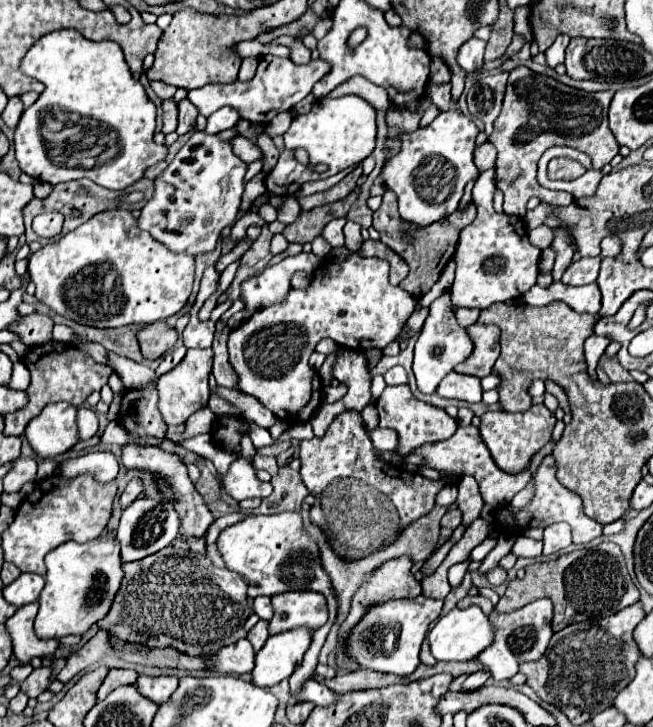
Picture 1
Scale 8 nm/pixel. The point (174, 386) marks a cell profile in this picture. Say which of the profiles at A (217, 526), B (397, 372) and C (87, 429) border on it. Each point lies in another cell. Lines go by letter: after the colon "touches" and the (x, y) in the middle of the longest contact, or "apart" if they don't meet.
A: apart
B: apart
C: apart

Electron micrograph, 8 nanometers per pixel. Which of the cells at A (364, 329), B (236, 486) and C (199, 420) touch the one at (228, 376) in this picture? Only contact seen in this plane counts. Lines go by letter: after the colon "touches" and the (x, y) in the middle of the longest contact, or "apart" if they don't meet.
A: touches (228, 356)
B: apart
C: apart

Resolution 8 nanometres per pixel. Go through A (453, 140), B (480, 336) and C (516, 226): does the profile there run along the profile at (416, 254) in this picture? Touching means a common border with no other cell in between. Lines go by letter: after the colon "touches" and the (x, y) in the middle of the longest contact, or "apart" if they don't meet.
A: touches (408, 221)
B: apart
C: touches (464, 227)

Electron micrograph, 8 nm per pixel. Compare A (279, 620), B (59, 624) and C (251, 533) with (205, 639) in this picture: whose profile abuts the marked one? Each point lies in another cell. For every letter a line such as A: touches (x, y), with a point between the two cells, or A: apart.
A: apart
B: touches (115, 594)
C: touches (241, 577)

